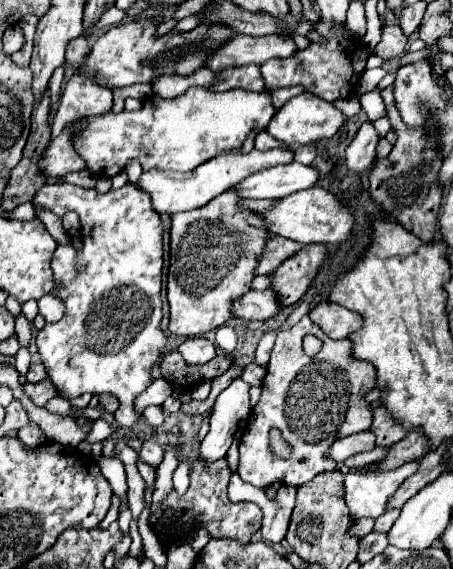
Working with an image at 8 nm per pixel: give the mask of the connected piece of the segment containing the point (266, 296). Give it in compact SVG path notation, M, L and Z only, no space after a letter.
M250 290L242 298L234 302L234 314L242 320L270 320L282 310L282 302L278 300L274 290Z

